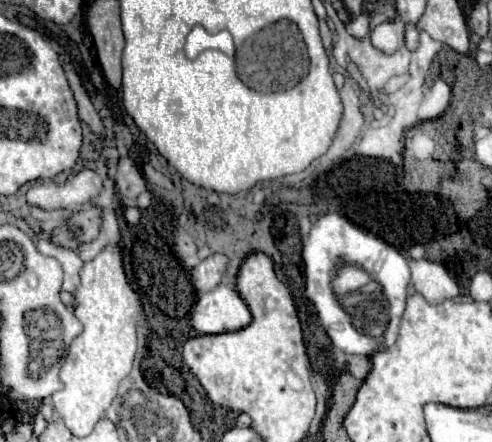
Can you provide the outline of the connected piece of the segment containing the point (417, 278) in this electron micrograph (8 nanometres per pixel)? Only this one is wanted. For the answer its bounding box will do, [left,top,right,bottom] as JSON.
[410,258,460,304]

